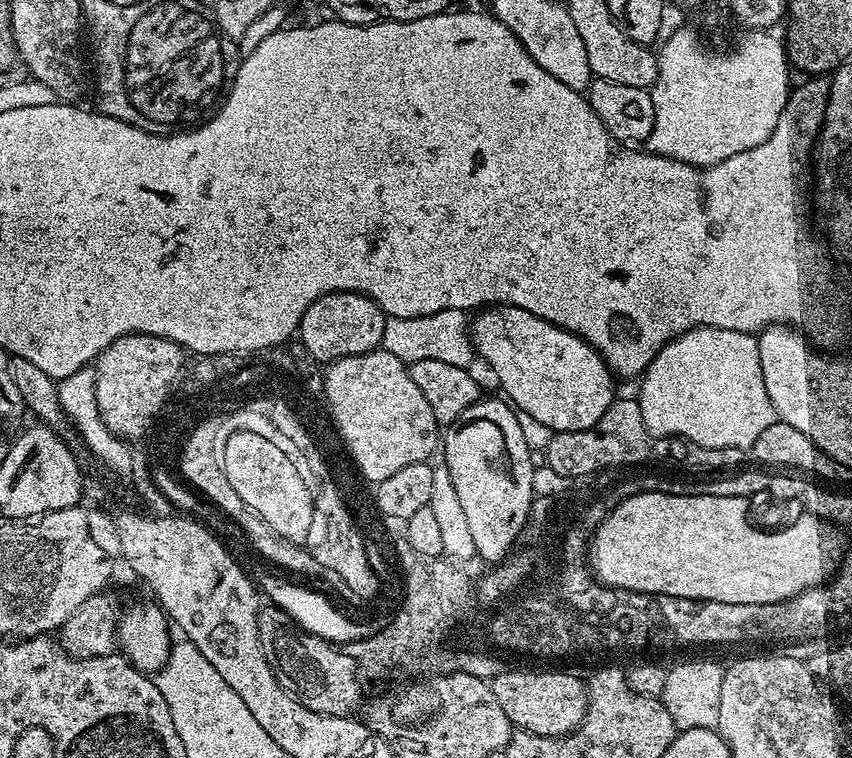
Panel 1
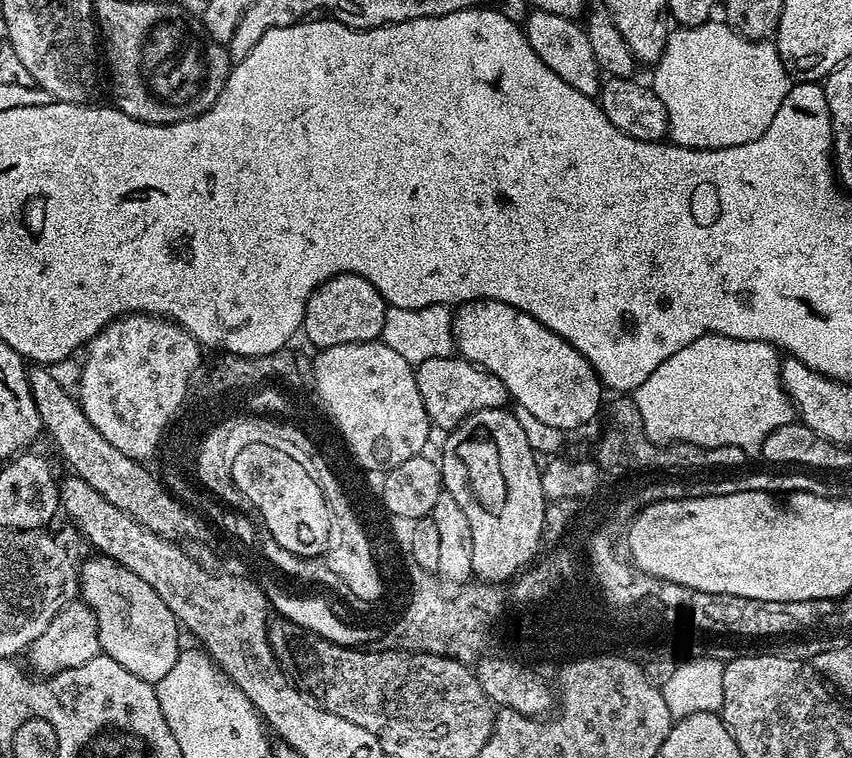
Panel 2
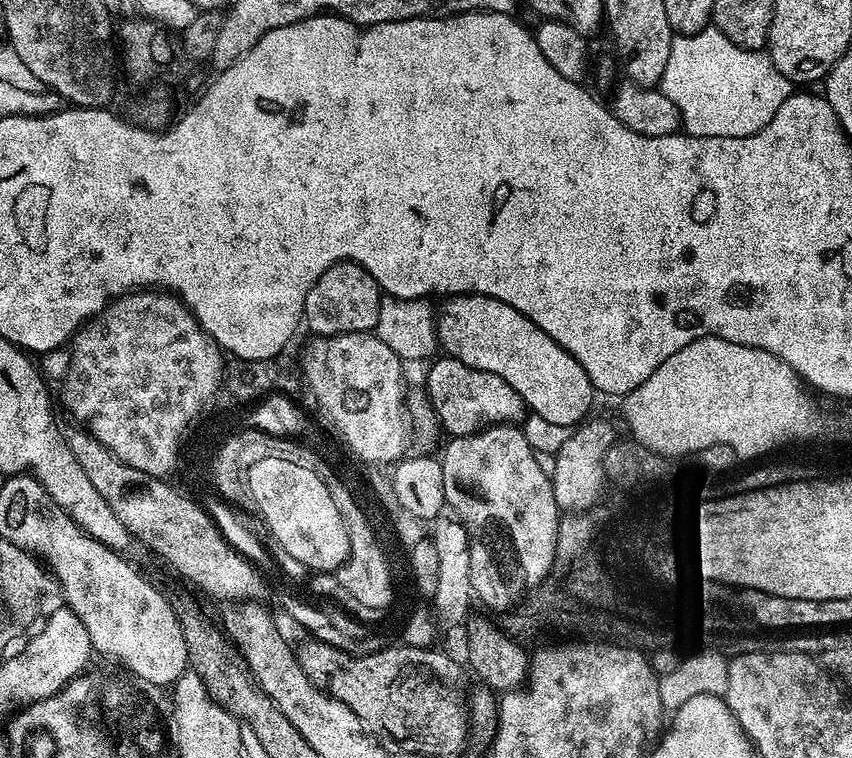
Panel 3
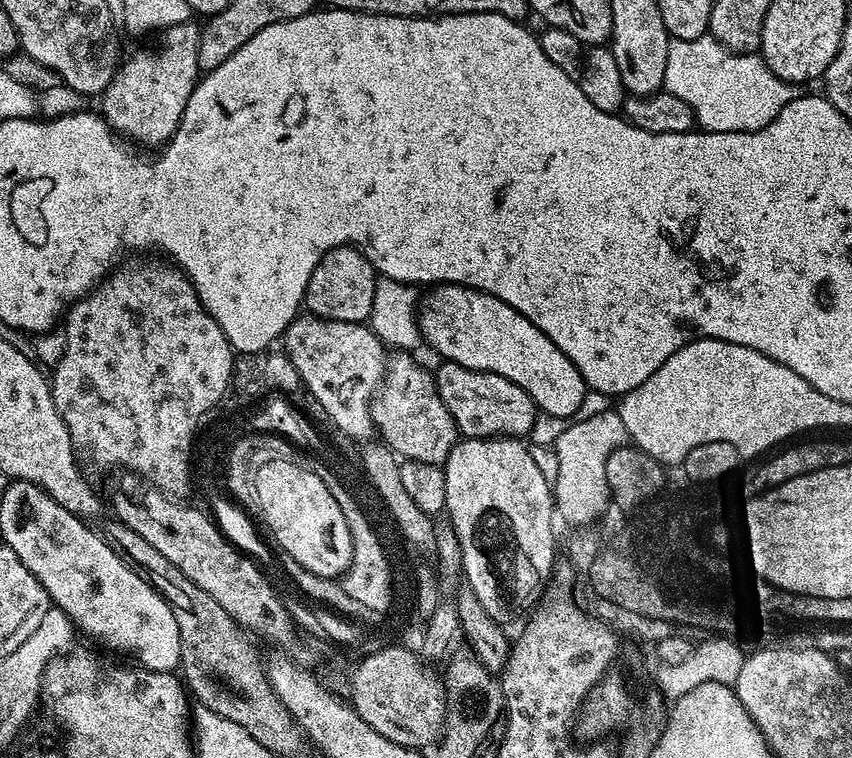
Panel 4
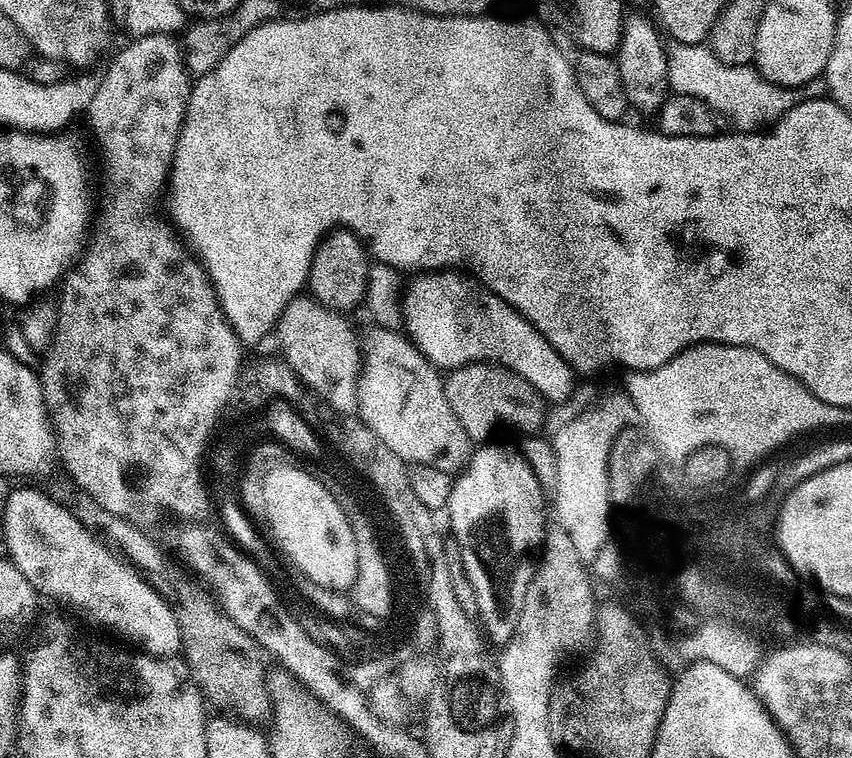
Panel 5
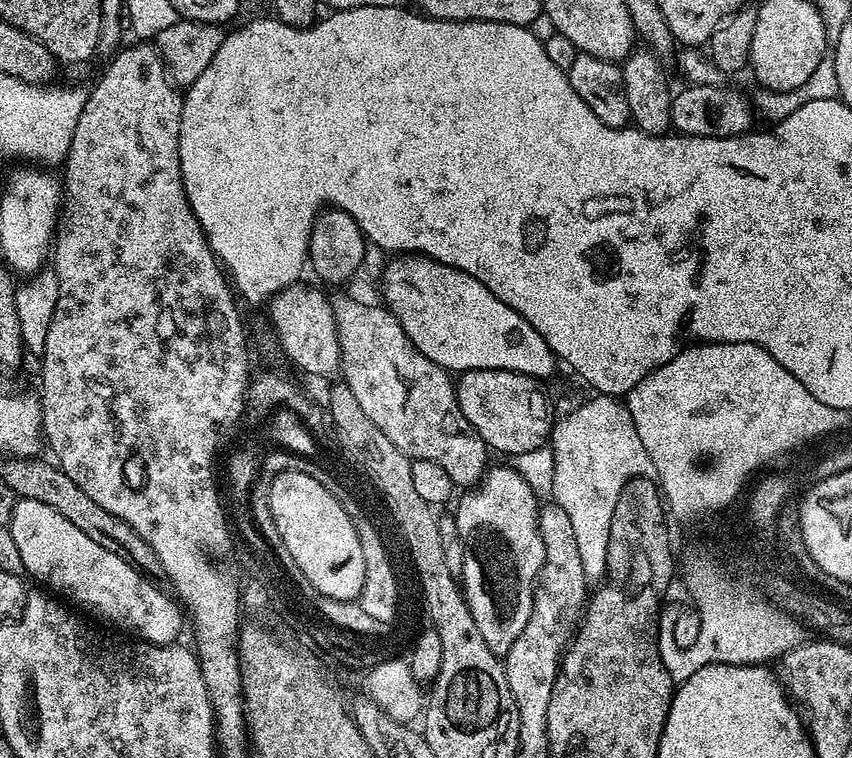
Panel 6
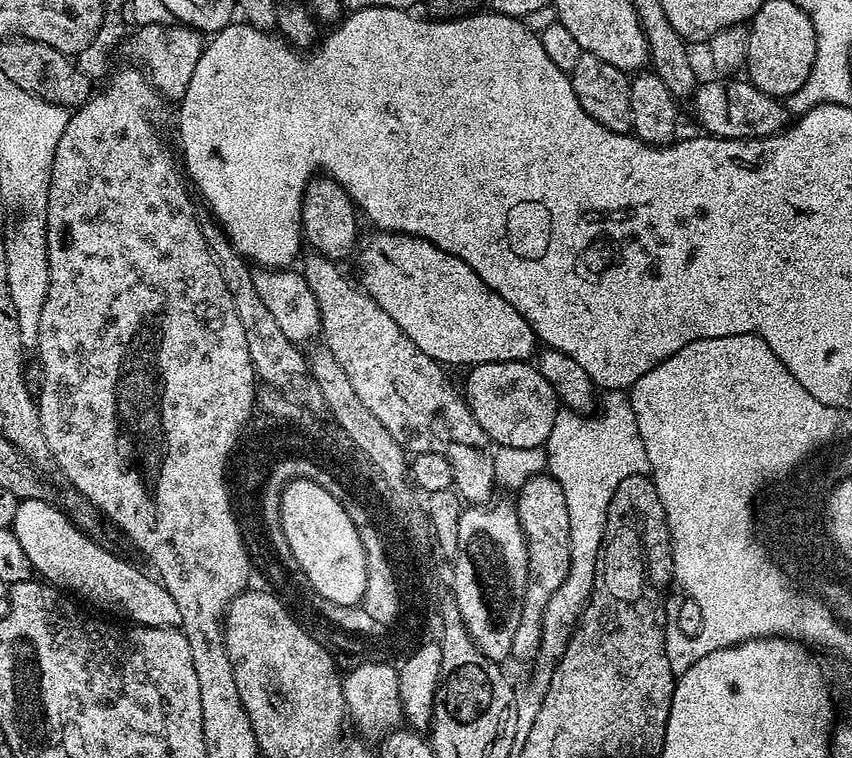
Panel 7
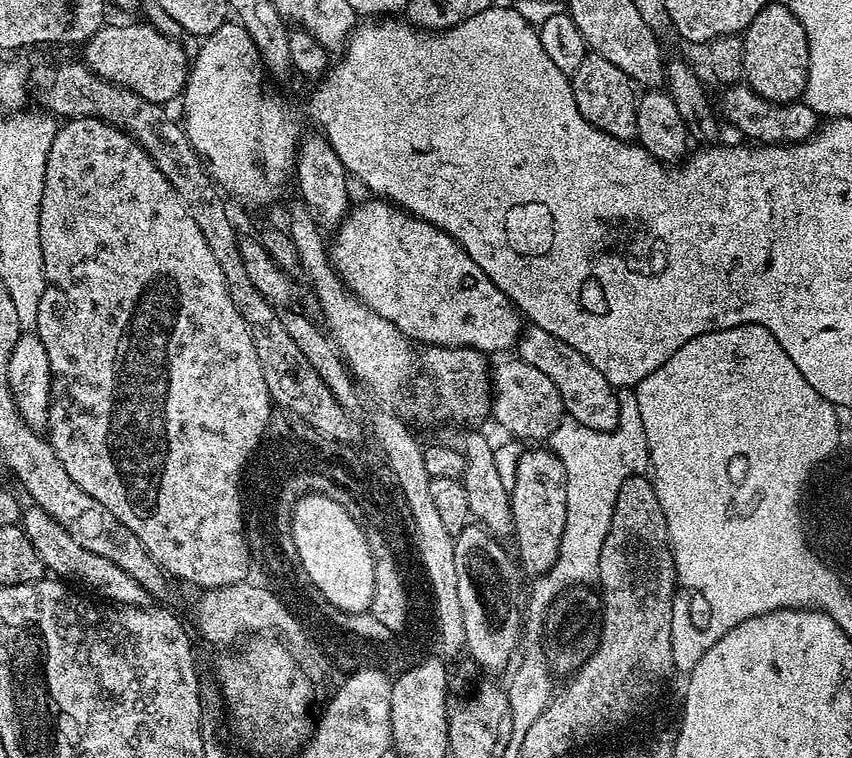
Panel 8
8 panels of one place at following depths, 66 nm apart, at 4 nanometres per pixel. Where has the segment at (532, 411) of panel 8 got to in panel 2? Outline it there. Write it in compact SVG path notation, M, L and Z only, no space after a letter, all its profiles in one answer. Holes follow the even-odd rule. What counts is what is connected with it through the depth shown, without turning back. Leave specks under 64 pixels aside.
M453 354L446 357L429 358L415 365L418 394L422 394L422 402L426 406L426 414L433 425L443 430L451 430L457 424L478 410L503 408L509 403L510 397L506 386L494 374L476 367L469 360Z

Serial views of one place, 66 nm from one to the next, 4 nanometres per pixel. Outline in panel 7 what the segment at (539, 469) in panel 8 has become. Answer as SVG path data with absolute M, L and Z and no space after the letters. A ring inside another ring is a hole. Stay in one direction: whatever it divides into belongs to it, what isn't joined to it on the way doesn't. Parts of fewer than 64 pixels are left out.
M551 474L533 475L518 488L520 497L514 507L524 531L528 547L528 585L524 591L524 609L518 630L514 634L513 653L531 661L540 645L540 622L550 598L562 586L570 570L570 510L566 510L566 494Z

